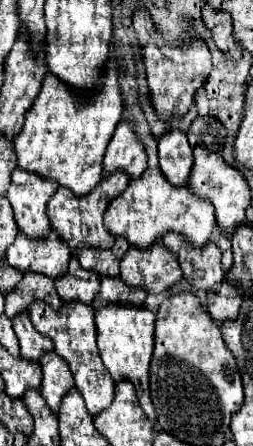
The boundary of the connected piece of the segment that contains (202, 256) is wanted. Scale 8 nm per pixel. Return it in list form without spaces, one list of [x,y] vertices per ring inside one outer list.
[[[168,231],[162,237],[162,243],[166,249],[172,249],[172,253],[178,255],[180,267],[184,277],[196,287],[196,289],[218,289],[224,271],[222,271],[222,251],[214,241],[208,241],[204,247],[192,247],[192,243],[182,237],[180,233]]]

